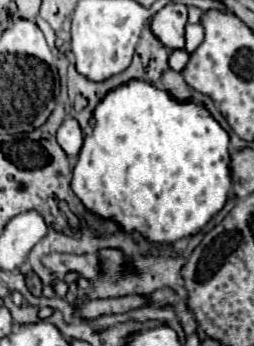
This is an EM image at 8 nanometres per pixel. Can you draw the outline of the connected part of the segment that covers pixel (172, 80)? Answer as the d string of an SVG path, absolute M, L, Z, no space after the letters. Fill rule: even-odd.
M174 70L166 72L162 78L162 86L166 86L166 90L174 90L174 94L178 94L178 98L190 98L188 86L180 72L174 72Z

